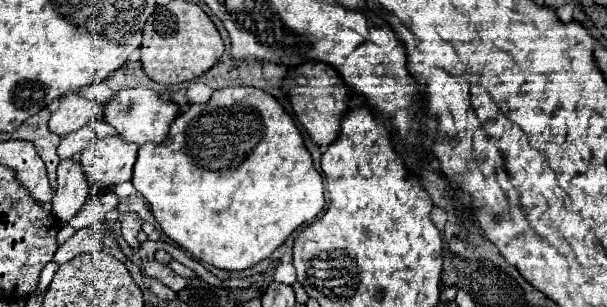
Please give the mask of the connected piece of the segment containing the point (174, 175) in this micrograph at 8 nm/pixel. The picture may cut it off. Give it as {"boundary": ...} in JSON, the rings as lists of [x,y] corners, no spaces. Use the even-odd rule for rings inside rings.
{"boundary":[[[228,86],[222,90],[216,90],[212,94],[212,98],[206,104],[192,104],[188,108],[188,112],[180,114],[174,124],[172,130],[168,134],[168,138],[162,144],[142,144],[138,150],[138,160],[134,164],[134,176],[132,176],[132,184],[134,188],[148,200],[150,210],[156,218],[156,222],[160,224],[160,230],[172,238],[180,248],[184,248],[186,252],[190,252],[194,258],[222,268],[222,270],[246,270],[254,264],[258,264],[260,260],[268,258],[296,228],[300,228],[302,224],[310,224],[324,208],[324,184],[322,184],[322,176],[316,172],[314,164],[312,164],[312,156],[304,146],[302,134],[296,126],[296,122],[292,120],[292,116],[278,104],[278,100],[274,96],[270,96],[264,90],[258,88],[250,88],[250,86]],[[238,116],[238,126],[228,128],[228,120]]]}

